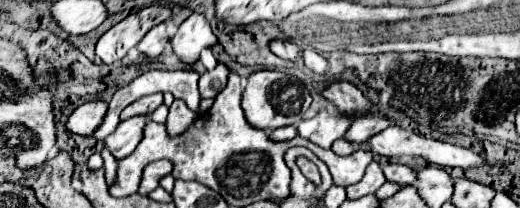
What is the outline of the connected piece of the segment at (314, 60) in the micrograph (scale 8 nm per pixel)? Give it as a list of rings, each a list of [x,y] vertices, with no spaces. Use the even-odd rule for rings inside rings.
[[[306,48],[302,52],[304,52],[304,64],[312,72],[316,72],[316,74],[326,74],[328,72],[328,62],[326,62],[324,56],[320,56],[316,50],[310,50],[310,48]]]

